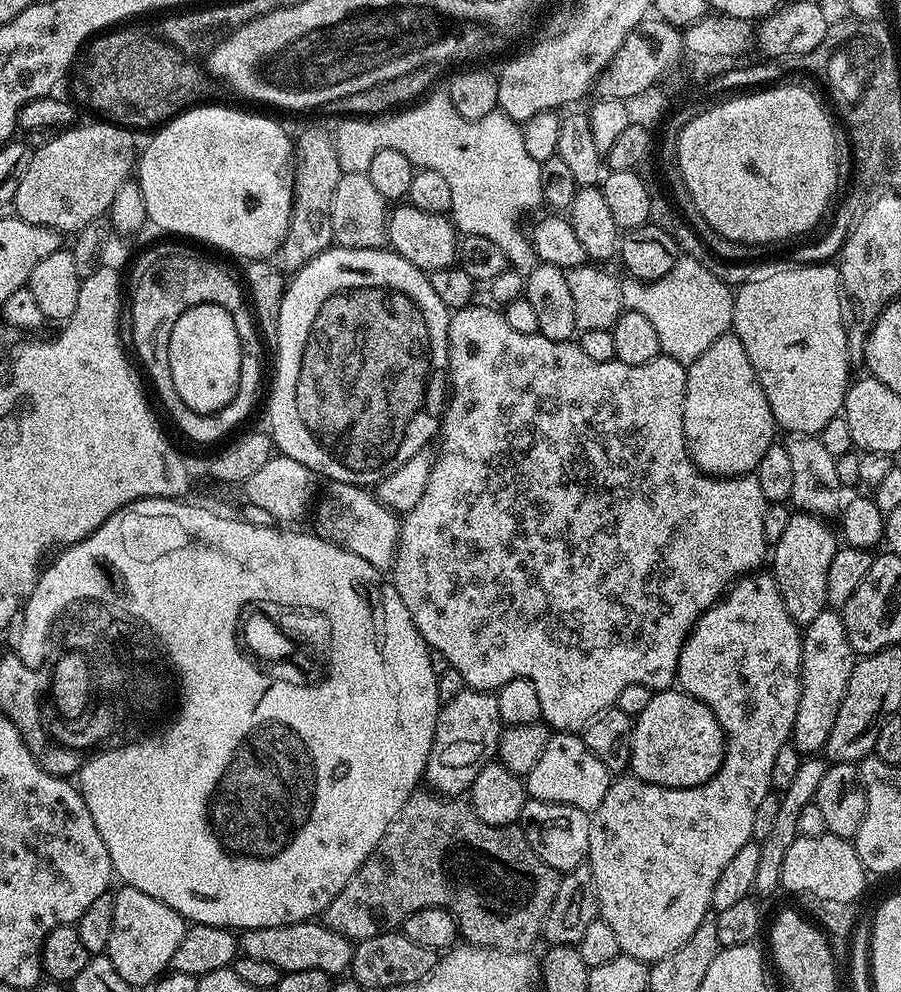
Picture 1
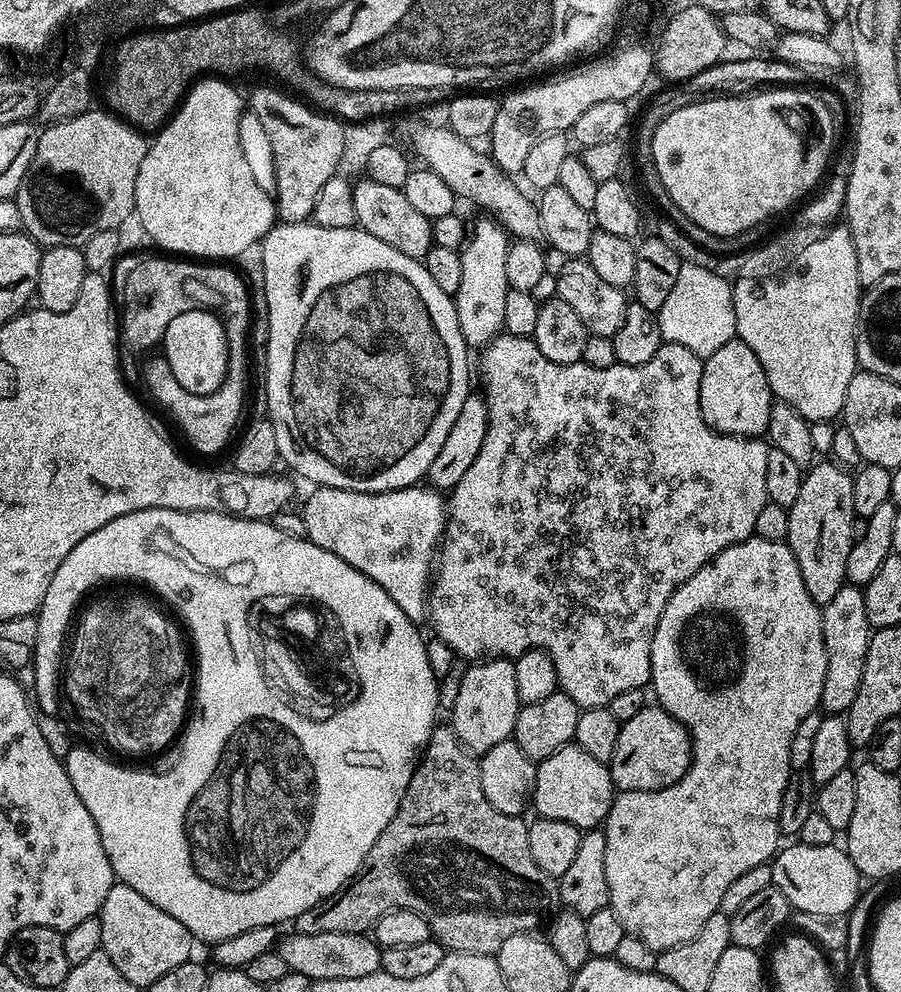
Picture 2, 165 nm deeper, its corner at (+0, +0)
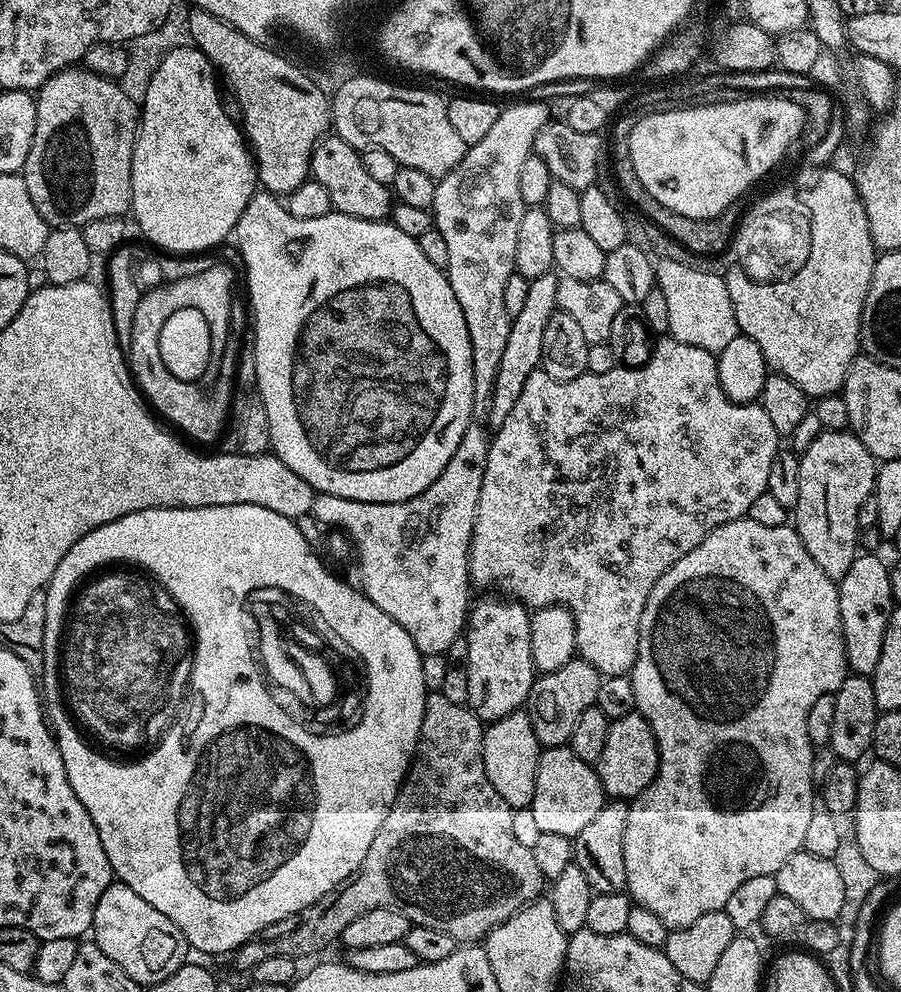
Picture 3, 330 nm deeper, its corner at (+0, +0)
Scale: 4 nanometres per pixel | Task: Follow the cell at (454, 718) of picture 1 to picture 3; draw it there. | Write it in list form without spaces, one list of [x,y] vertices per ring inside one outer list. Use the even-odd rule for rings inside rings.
[[[496,598],[500,600],[484,600],[471,609],[466,621],[466,639],[468,642],[468,658],[466,667],[470,694],[467,705],[482,722],[491,722],[511,712],[519,712],[527,705],[532,684],[538,675],[532,664],[534,654],[530,654],[530,612],[519,600]]]

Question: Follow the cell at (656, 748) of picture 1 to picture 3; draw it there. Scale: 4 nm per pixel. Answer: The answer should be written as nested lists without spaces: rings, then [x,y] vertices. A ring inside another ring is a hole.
[[[637,711],[609,723],[602,758],[594,766],[600,775],[605,797],[628,802],[652,784],[660,765],[656,737],[657,733],[650,730],[648,723]]]

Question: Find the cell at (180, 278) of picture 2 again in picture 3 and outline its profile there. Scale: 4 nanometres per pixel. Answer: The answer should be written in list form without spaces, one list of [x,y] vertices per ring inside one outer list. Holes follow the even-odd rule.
[[[182,279],[168,281],[167,284],[152,288],[139,300],[131,323],[130,338],[126,342],[126,359],[136,387],[151,409],[169,425],[174,424],[180,428],[185,437],[190,436],[198,442],[210,444],[214,440],[216,442],[225,429],[226,410],[233,403],[236,372],[228,372],[228,376],[224,376],[224,364],[220,360],[217,361],[212,396],[207,397],[195,381],[175,378],[170,374],[170,370],[167,370],[159,349],[162,329],[175,311],[192,309],[192,304],[186,302],[186,292],[176,292],[178,283],[182,284]]]

